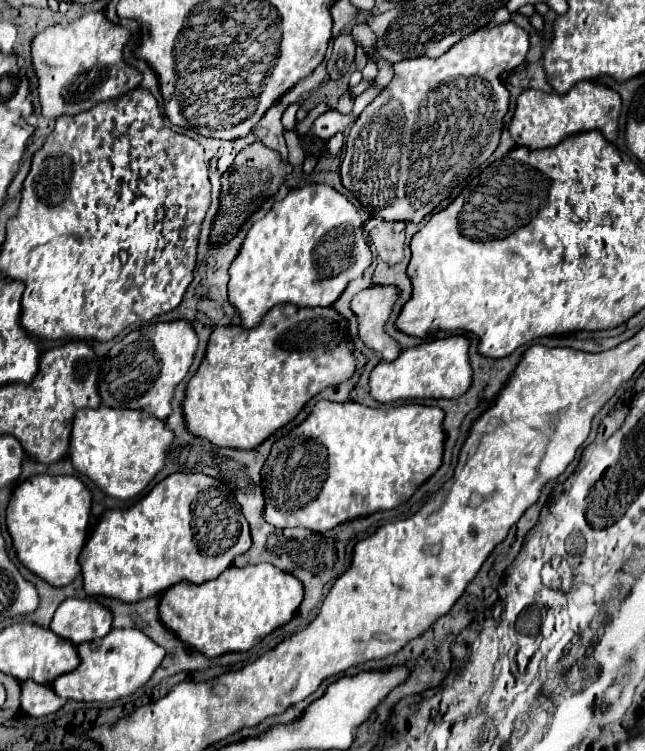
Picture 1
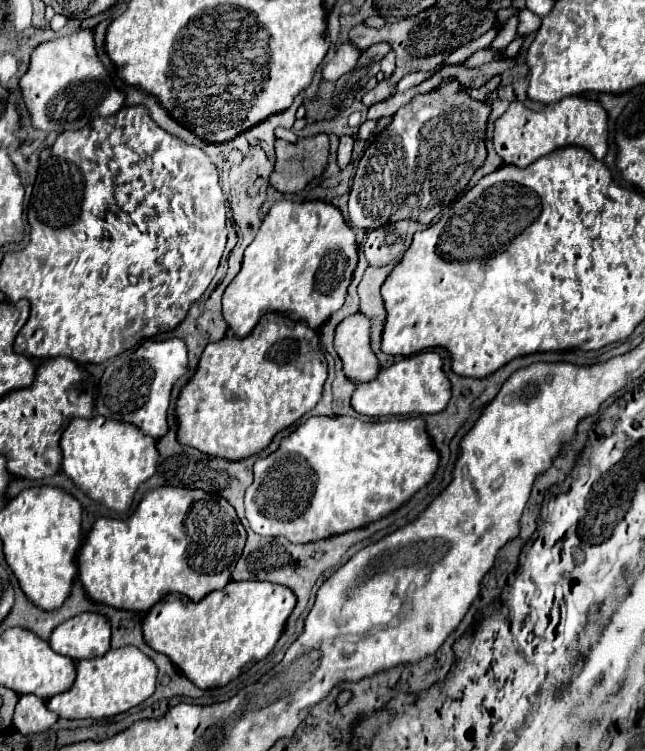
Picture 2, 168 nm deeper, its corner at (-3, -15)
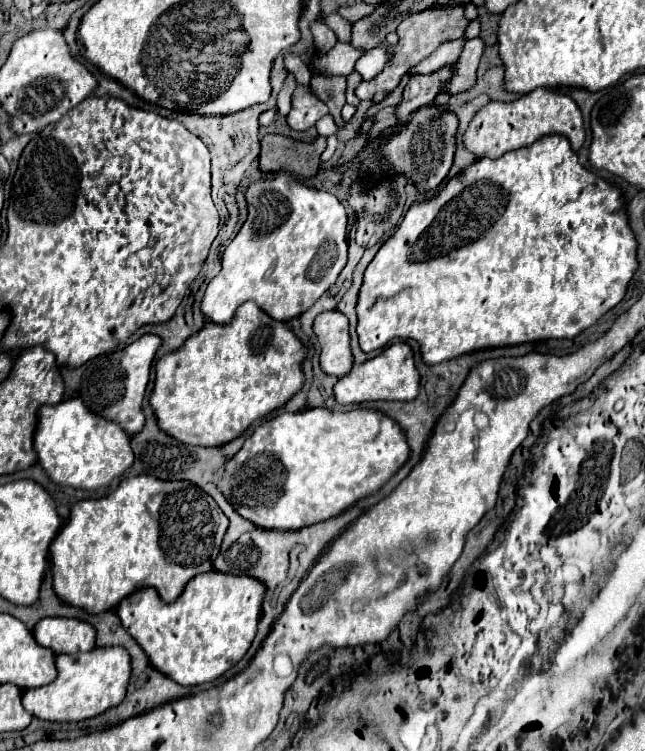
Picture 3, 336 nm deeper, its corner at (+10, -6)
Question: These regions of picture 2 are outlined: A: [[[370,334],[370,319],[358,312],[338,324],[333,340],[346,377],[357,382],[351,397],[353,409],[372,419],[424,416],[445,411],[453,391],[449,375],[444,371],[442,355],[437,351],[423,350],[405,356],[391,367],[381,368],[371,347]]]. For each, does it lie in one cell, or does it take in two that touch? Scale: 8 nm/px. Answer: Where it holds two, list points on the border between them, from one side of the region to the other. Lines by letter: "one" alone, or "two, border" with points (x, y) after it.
A: two, border (381, 368), (375, 378), (357, 384)

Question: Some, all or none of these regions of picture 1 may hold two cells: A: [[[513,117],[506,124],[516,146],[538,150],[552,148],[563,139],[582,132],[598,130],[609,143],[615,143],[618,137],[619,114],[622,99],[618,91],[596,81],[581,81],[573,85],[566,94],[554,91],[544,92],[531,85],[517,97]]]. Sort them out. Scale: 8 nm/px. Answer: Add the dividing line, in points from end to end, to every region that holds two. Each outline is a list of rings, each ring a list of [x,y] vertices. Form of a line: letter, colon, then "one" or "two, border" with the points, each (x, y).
A: one

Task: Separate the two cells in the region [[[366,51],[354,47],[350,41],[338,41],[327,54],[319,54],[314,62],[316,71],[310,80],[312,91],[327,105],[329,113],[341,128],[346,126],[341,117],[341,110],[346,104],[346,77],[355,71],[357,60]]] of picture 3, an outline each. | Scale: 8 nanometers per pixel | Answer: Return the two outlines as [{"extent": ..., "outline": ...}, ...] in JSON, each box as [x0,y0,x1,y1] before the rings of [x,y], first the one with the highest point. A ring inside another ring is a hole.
[{"extent":[314,41,366,76],"outline":[[[350,41],[337,42],[334,48],[331,48],[327,54],[318,55],[314,65],[315,74],[325,76],[349,76],[355,71],[357,60],[366,54],[366,49],[354,47]]]},{"extent":[310,73,346,128],"outline":[[[314,73],[310,85],[315,96],[327,105],[329,113],[337,125],[341,128],[345,127],[346,122],[341,117],[341,110],[346,104],[346,77],[343,75],[322,77],[322,75]]]}]

